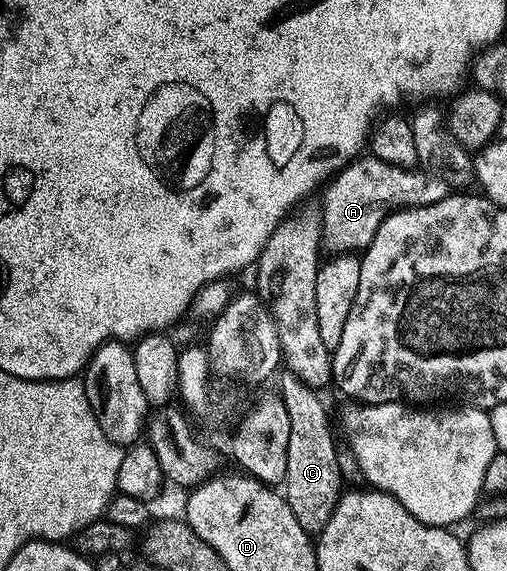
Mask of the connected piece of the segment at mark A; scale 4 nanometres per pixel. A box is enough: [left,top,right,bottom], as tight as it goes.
[323,155,450,250]

